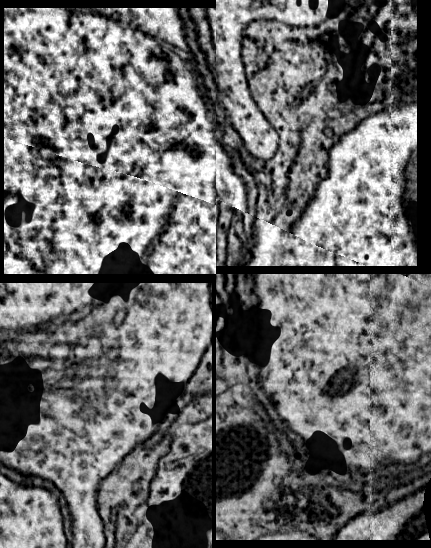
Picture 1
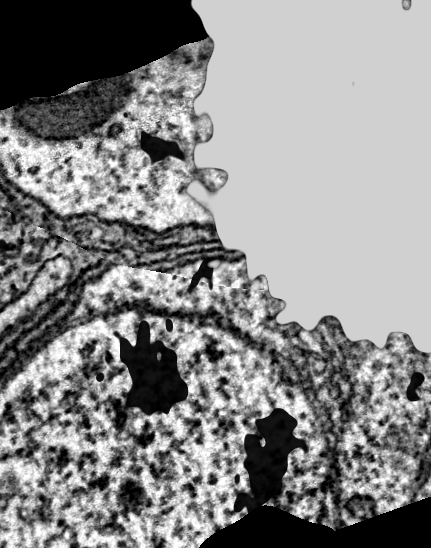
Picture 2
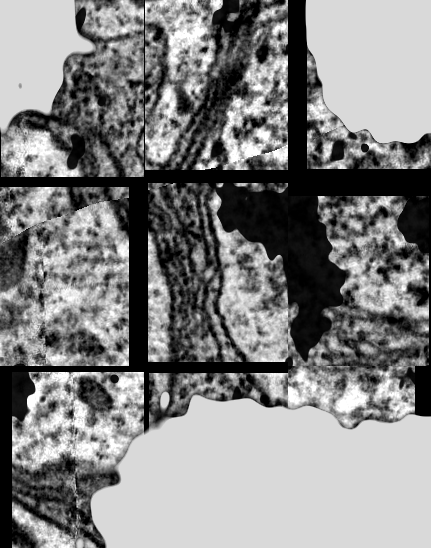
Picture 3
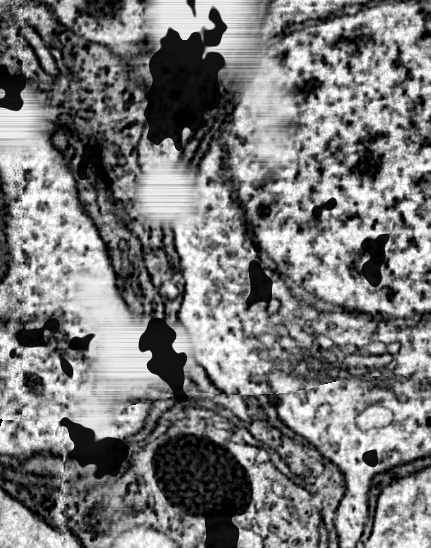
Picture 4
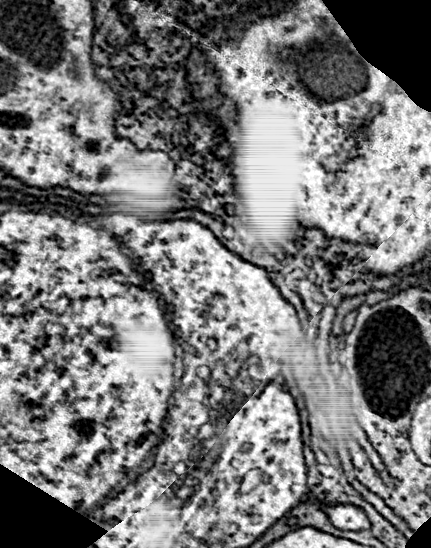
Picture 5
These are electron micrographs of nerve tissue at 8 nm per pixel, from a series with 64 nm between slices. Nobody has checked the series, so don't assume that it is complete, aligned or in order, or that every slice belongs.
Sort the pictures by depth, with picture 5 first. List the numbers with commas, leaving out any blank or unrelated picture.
5, 4, 3, 1, 2

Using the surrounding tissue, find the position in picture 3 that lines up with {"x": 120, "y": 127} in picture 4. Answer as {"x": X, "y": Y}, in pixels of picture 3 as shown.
{"x": 122, "y": 129}

